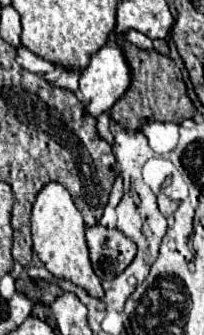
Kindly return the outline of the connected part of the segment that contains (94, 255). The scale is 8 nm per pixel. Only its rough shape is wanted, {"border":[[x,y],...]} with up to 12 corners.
{"border":[[100,223],[86,229],[94,273],[118,277],[136,245]]}

